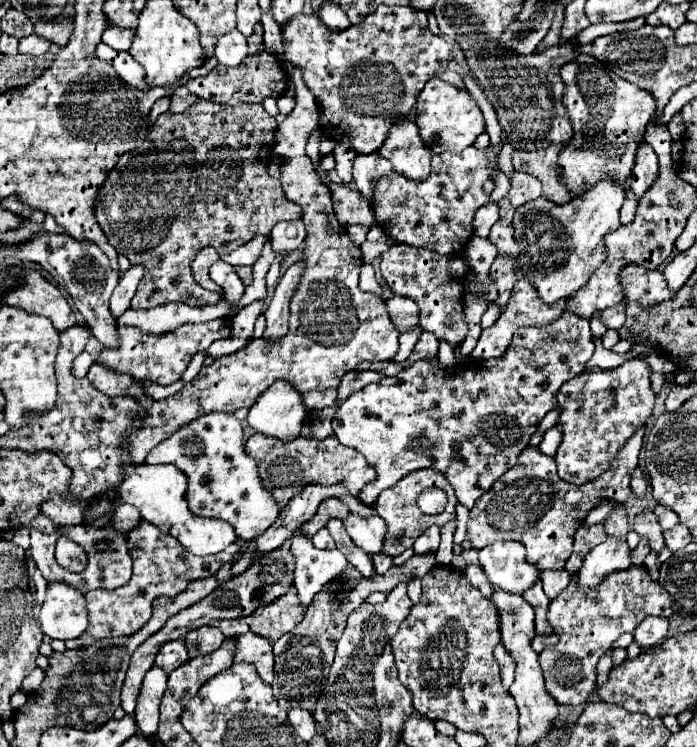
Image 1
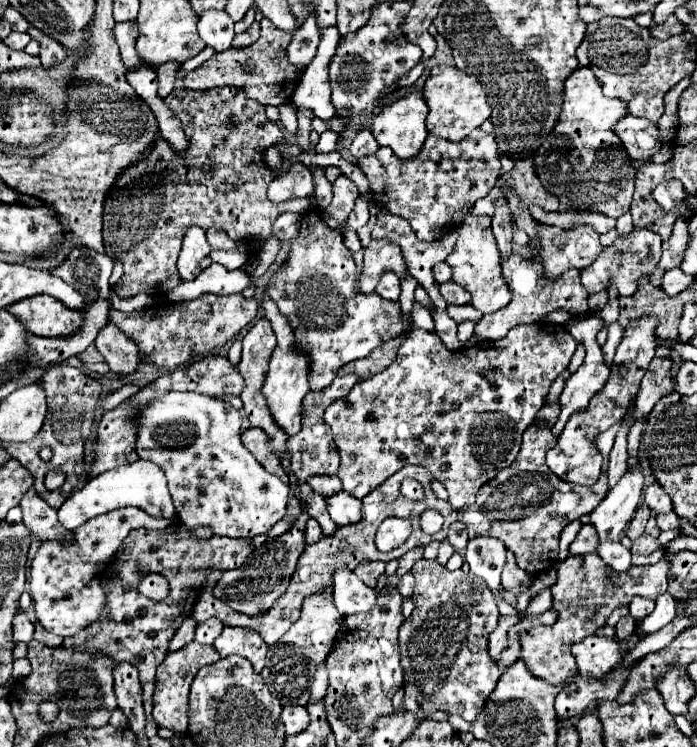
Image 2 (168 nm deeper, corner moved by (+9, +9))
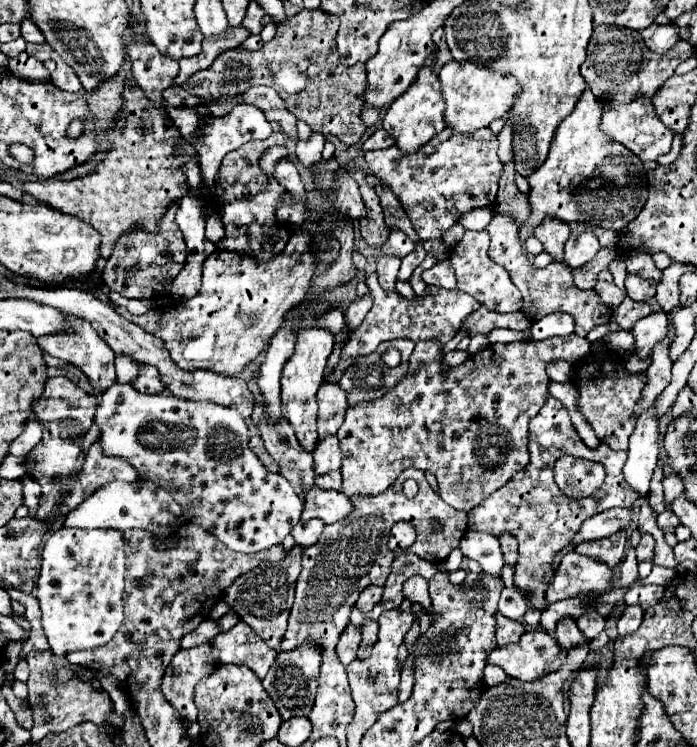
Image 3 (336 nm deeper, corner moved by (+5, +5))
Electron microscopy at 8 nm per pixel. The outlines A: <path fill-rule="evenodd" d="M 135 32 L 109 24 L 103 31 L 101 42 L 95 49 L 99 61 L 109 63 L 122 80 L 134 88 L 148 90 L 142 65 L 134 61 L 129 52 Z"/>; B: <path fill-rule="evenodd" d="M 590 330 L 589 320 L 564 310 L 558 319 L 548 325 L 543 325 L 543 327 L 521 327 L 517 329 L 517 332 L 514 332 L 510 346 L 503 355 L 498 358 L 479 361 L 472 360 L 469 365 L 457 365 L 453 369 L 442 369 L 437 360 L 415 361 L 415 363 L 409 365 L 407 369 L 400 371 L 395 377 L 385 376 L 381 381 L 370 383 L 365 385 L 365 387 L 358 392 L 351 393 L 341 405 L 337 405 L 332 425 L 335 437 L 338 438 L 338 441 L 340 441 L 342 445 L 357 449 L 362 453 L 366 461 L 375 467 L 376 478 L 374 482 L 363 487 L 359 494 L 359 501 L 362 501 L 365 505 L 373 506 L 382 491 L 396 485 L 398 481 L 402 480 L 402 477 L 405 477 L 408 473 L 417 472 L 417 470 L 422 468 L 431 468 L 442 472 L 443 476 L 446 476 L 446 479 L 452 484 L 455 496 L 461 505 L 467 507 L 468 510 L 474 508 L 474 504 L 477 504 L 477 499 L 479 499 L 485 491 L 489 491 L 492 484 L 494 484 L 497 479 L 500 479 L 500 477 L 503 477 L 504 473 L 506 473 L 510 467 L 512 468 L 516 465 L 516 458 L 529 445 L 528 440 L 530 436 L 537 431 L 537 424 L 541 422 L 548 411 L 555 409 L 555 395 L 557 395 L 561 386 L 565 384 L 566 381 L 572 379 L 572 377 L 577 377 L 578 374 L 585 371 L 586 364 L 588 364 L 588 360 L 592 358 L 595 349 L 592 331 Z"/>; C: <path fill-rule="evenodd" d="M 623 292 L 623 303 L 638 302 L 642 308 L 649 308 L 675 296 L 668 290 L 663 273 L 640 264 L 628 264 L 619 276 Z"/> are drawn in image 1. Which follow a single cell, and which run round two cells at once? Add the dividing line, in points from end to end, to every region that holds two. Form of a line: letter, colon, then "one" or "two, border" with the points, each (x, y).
A: two, border (101, 42), (105, 42), (112, 48), (128, 52)
B: one
C: one

